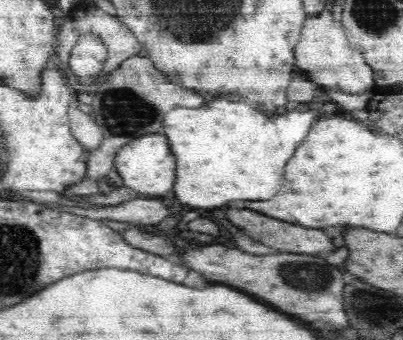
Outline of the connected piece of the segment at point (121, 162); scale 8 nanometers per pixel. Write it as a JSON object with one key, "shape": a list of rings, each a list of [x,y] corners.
{"shape":[[[150,132],[150,134],[134,138],[120,148],[115,158],[116,170],[123,178],[125,186],[146,197],[171,195],[176,168],[175,162],[176,157],[163,132]]]}

